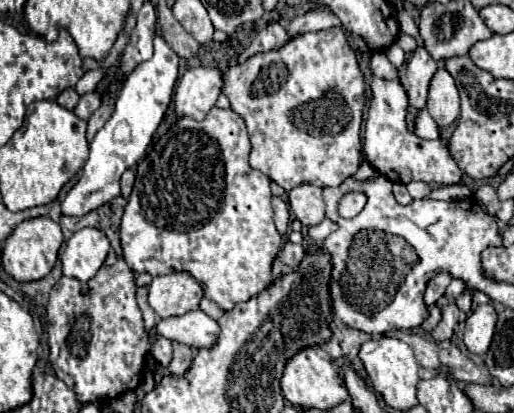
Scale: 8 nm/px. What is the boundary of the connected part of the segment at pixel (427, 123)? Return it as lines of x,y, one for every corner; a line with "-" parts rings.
419,109
415,113
415,119
413,119
413,129
419,137
423,139
433,139
439,135
439,127
437,123
431,119
431,115
427,113
427,109

